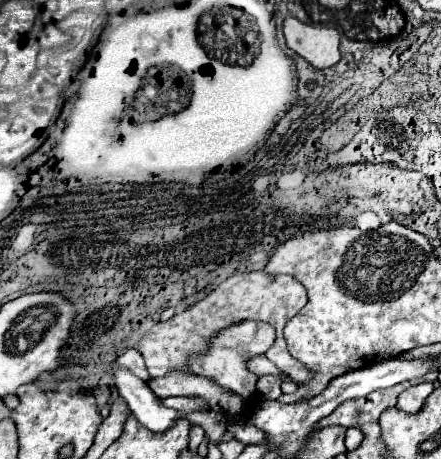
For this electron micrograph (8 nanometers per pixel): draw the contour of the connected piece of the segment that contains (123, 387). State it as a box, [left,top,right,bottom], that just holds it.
[109,363,183,433]

